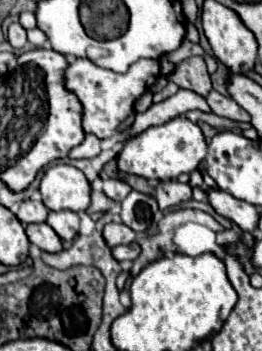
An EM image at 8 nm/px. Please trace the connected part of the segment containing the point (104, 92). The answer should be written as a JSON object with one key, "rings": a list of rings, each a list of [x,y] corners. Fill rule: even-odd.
{"rings":[[[80,58],[74,60],[66,70],[66,86],[80,98],[80,102],[84,106],[84,118],[82,118],[84,132],[96,134],[98,138],[114,136],[118,132],[118,126],[134,112],[136,100],[156,82],[158,76],[160,76],[160,62],[158,60],[148,60],[148,58],[142,58],[142,60],[134,62],[126,74],[116,74],[116,72],[112,72],[108,68],[100,68],[92,60],[80,60]]]}

